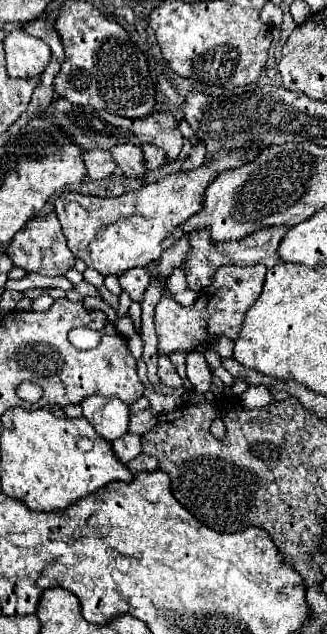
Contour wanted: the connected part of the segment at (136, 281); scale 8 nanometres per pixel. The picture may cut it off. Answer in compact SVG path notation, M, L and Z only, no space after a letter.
M133 268L133 270L125 272L125 274L121 274L119 284L131 296L131 300L141 302L143 294L145 294L145 290L149 286L149 272L147 272L147 268Z

